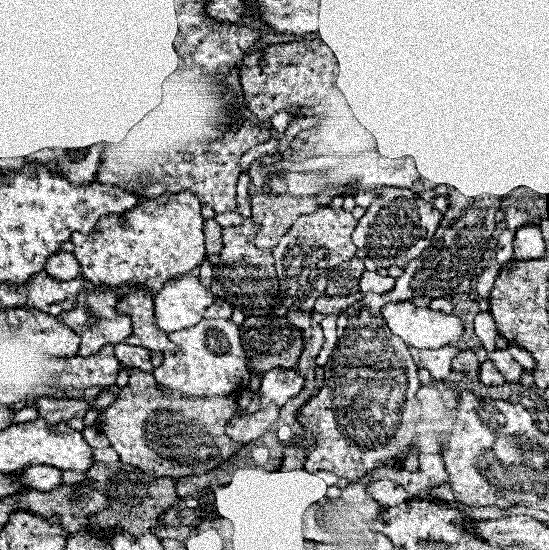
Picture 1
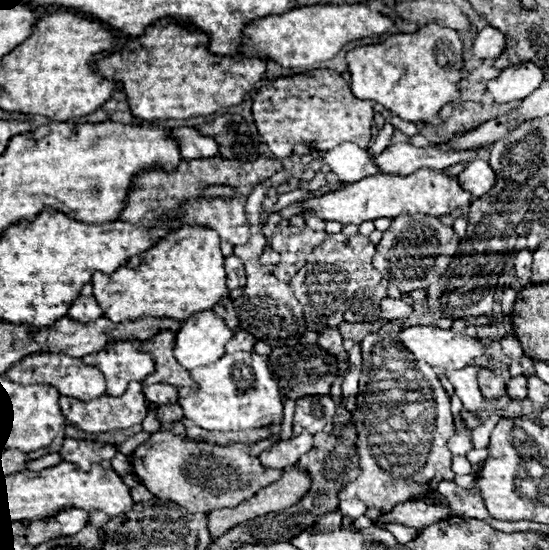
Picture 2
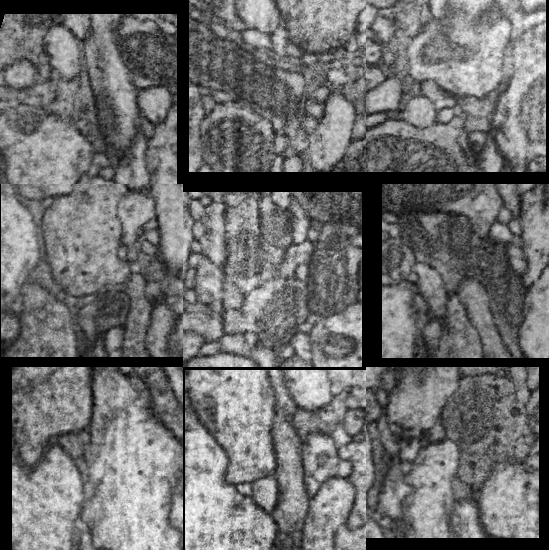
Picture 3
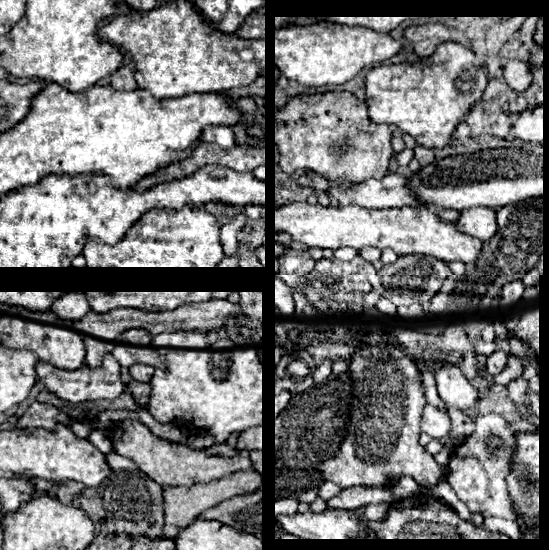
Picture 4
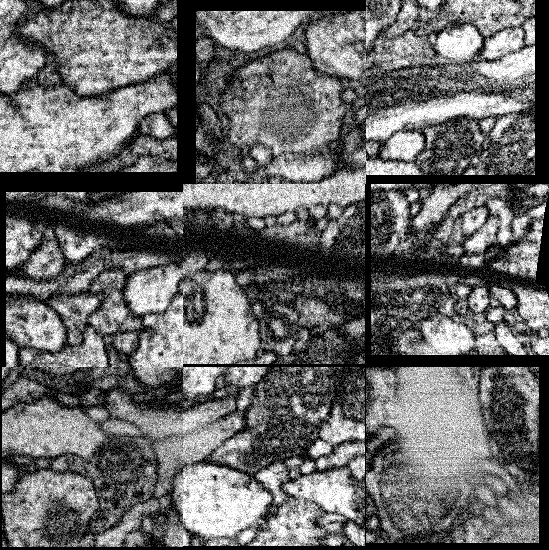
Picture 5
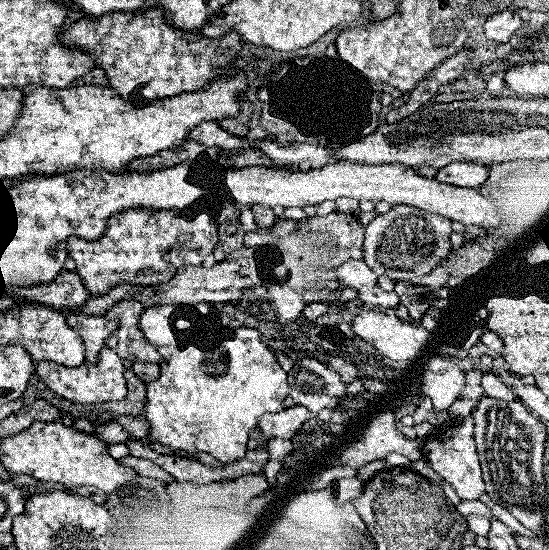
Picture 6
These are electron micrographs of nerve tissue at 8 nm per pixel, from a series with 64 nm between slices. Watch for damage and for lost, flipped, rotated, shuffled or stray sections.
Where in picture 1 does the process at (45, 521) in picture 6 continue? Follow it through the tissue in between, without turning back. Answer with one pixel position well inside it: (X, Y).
(27, 539)

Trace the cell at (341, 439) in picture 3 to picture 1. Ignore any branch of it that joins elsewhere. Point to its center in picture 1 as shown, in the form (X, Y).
(139, 306)

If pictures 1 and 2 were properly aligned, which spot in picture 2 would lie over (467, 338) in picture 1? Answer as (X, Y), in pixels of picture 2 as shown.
(493, 357)

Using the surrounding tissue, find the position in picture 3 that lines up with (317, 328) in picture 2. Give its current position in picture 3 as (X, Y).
(295, 266)

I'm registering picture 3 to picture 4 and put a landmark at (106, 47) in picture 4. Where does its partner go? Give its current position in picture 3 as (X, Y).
(46, 466)

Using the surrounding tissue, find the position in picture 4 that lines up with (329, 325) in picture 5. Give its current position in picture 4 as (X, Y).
(350, 365)

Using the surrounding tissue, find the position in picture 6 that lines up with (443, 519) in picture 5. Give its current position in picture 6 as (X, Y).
(438, 548)

